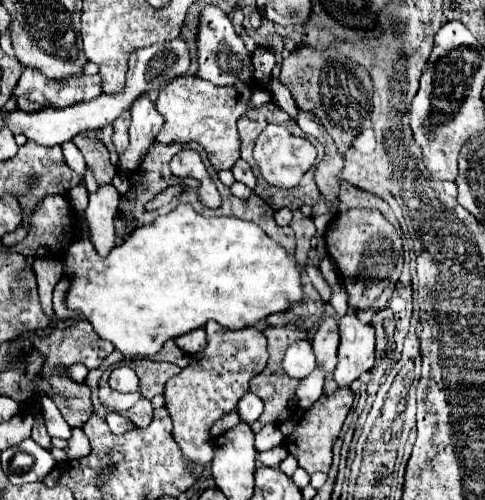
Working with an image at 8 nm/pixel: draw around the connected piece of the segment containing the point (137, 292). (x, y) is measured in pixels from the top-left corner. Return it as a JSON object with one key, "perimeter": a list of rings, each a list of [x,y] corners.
{"perimeter":[[[180,203],[168,215],[156,217],[152,225],[136,227],[136,231],[106,257],[100,257],[88,239],[78,239],[68,247],[62,263],[64,275],[70,279],[66,291],[68,311],[84,315],[100,339],[112,341],[126,357],[152,357],[168,339],[200,329],[210,319],[226,329],[252,327],[302,299],[296,259],[256,223],[238,217],[202,217],[188,203]]]}

